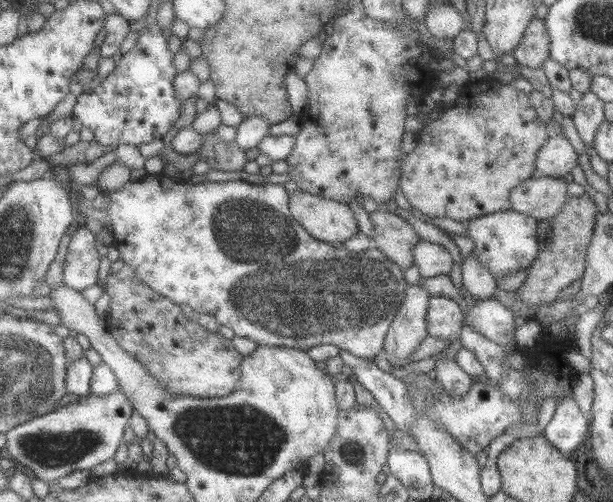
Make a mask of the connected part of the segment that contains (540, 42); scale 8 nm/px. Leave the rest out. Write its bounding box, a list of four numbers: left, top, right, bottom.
[512,16,550,69]

